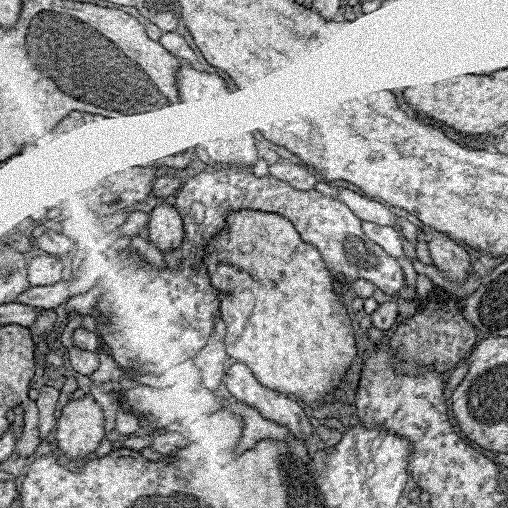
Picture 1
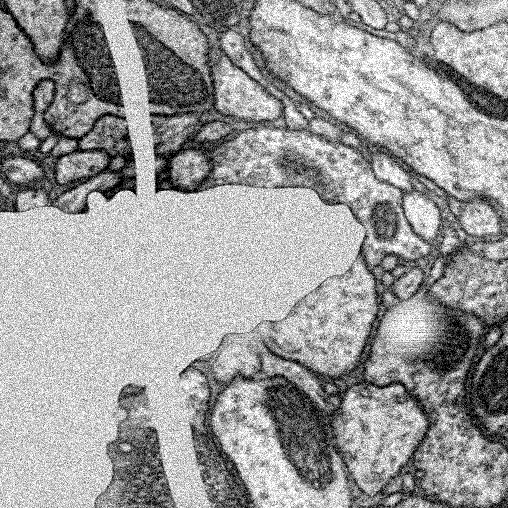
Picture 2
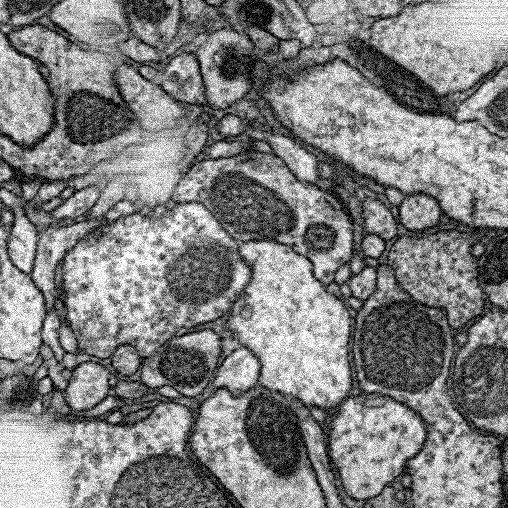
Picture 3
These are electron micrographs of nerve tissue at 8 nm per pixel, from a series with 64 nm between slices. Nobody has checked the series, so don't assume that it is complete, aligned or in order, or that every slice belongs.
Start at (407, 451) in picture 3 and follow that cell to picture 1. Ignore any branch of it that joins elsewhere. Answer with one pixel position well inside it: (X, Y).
(367, 473)

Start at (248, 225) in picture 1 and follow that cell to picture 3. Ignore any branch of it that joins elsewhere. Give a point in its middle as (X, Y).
(301, 333)

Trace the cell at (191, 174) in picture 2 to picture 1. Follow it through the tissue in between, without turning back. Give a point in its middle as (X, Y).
(166, 227)

